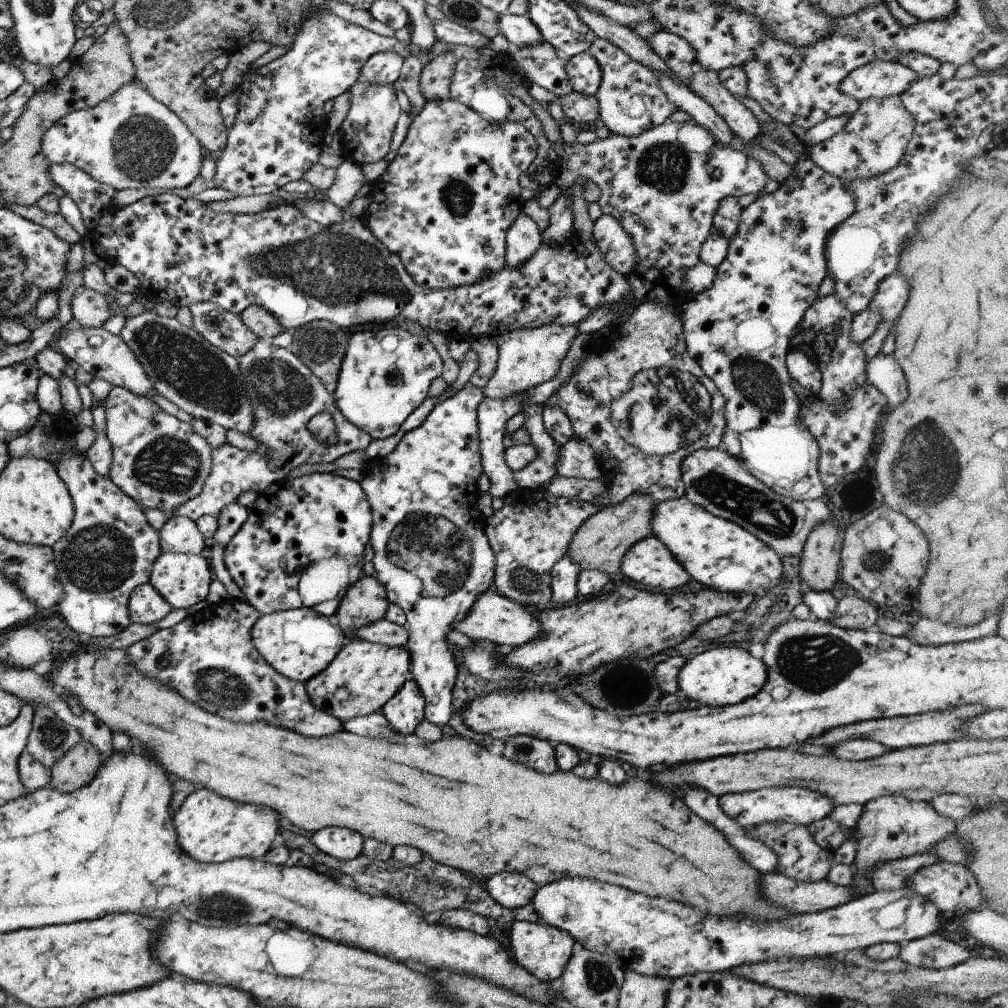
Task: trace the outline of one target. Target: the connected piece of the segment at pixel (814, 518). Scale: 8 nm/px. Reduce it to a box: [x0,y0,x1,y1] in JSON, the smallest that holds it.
[681,448,832,557]

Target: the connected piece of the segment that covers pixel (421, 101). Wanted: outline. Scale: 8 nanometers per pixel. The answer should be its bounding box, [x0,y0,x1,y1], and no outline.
[396,56,426,119]

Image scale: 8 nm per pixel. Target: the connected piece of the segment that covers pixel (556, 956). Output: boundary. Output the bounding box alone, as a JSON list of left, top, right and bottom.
[511,921,575,982]

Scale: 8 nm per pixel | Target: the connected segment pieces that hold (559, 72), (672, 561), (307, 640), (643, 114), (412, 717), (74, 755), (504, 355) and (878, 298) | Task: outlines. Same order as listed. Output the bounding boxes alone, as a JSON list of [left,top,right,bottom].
[[509,43,573,97],[620,535,691,591],[251,606,346,683],[587,38,679,137],[380,677,424,736],[48,739,100,793],[483,323,579,400],[861,271,909,362]]

